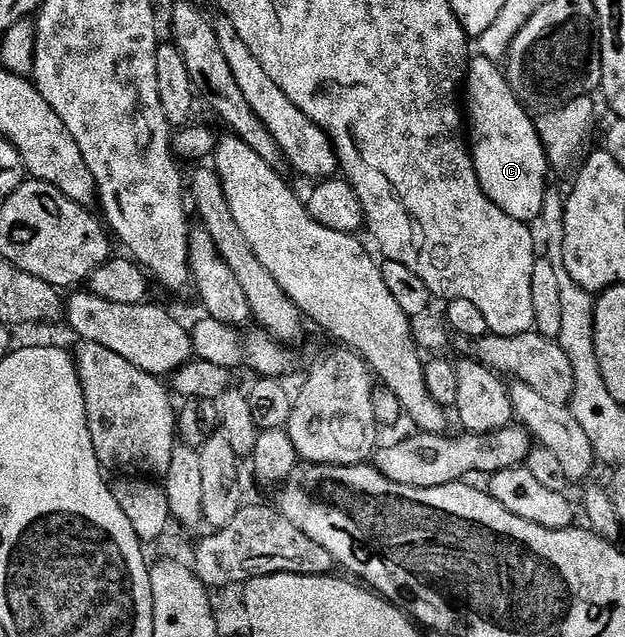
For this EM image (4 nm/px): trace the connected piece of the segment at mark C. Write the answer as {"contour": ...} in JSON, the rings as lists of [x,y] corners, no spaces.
{"contour":[[[478,55],[468,60],[465,70],[465,129],[469,134],[469,152],[477,179],[487,198],[501,207],[505,215],[524,223],[534,223],[541,215],[545,203],[549,164],[536,122],[527,113],[530,113],[528,106],[509,87],[504,70],[496,62]]]}

